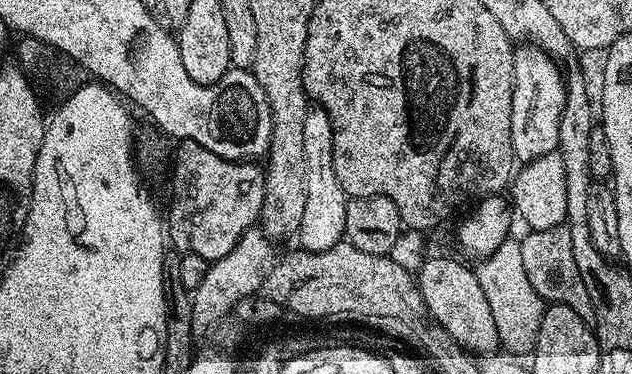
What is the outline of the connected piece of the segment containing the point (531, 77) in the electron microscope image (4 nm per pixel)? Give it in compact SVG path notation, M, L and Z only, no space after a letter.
M523 43L515 49L513 67L513 151L519 163L536 161L541 155L556 152L561 131L561 111L565 107L565 73L560 62L544 53L538 45Z

